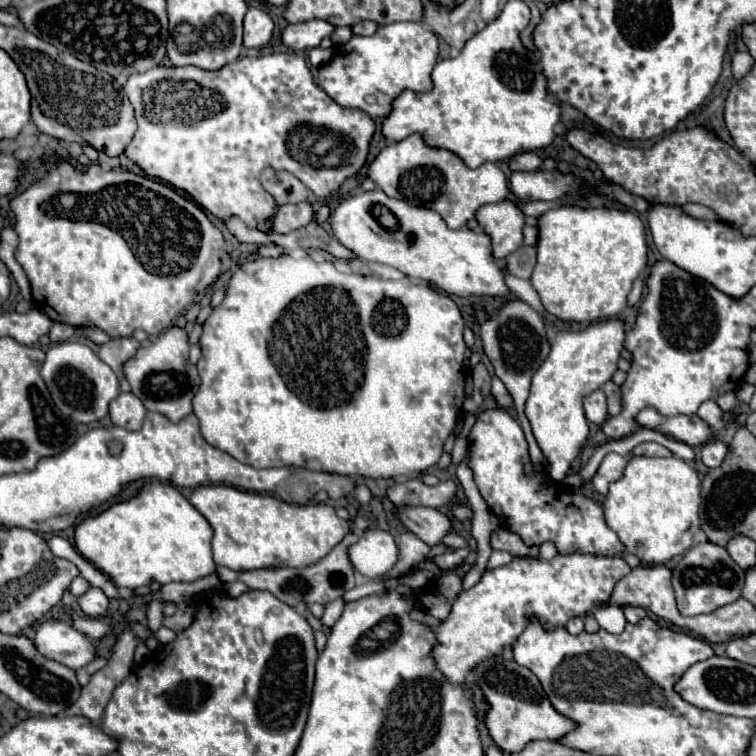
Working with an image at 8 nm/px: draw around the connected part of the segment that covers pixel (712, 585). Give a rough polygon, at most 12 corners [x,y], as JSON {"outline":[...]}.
{"outline":[[713,543],[673,567],[681,615],[741,597],[745,573]]}

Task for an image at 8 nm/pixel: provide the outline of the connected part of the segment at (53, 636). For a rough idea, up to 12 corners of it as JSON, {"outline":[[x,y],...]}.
{"outline":[[43,621],[35,645],[71,669],[95,659],[93,643],[67,621]]}

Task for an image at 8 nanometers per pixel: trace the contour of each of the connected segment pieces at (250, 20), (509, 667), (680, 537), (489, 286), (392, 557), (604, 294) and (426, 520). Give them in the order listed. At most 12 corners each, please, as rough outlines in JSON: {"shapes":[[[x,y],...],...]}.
{"shapes":[[[257,7],[245,15],[245,47],[265,47],[273,19]],[[501,655],[467,677],[491,709],[505,753],[559,741],[577,723],[555,711],[539,679]],[[631,457],[607,525],[643,565],[683,555],[701,481],[683,459]],[[381,189],[331,229],[357,257],[457,297],[509,297],[487,233]],[[367,529],[349,547],[353,567],[369,577],[397,563],[395,539]],[[561,205],[537,227],[545,311],[617,317],[647,267],[639,215]],[[405,507],[405,529],[427,545],[441,545],[451,531],[447,513],[431,507]]]}

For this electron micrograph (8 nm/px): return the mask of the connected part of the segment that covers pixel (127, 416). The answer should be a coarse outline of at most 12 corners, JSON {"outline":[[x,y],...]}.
{"outline":[[133,393],[109,403],[111,423],[139,431],[147,409]]}

